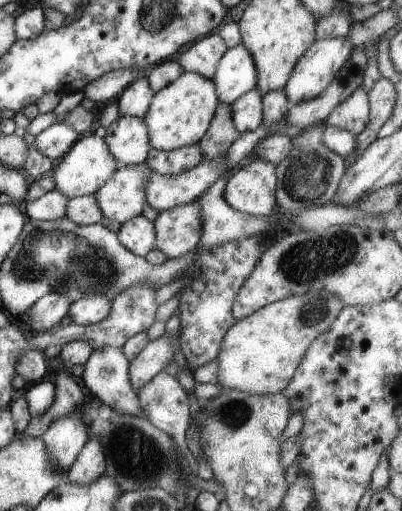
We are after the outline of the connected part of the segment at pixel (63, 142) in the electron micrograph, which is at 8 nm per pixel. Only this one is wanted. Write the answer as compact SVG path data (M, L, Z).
M55 122L36 135L36 146L45 157L61 159L79 140L79 134L65 122Z

